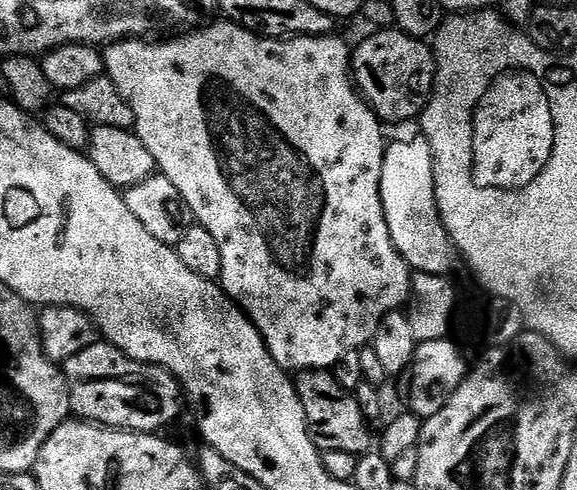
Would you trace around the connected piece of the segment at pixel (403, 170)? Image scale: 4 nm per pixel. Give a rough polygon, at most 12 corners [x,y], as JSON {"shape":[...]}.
{"shape":[[423,136],[386,145],[380,196],[412,271],[457,260]]}

